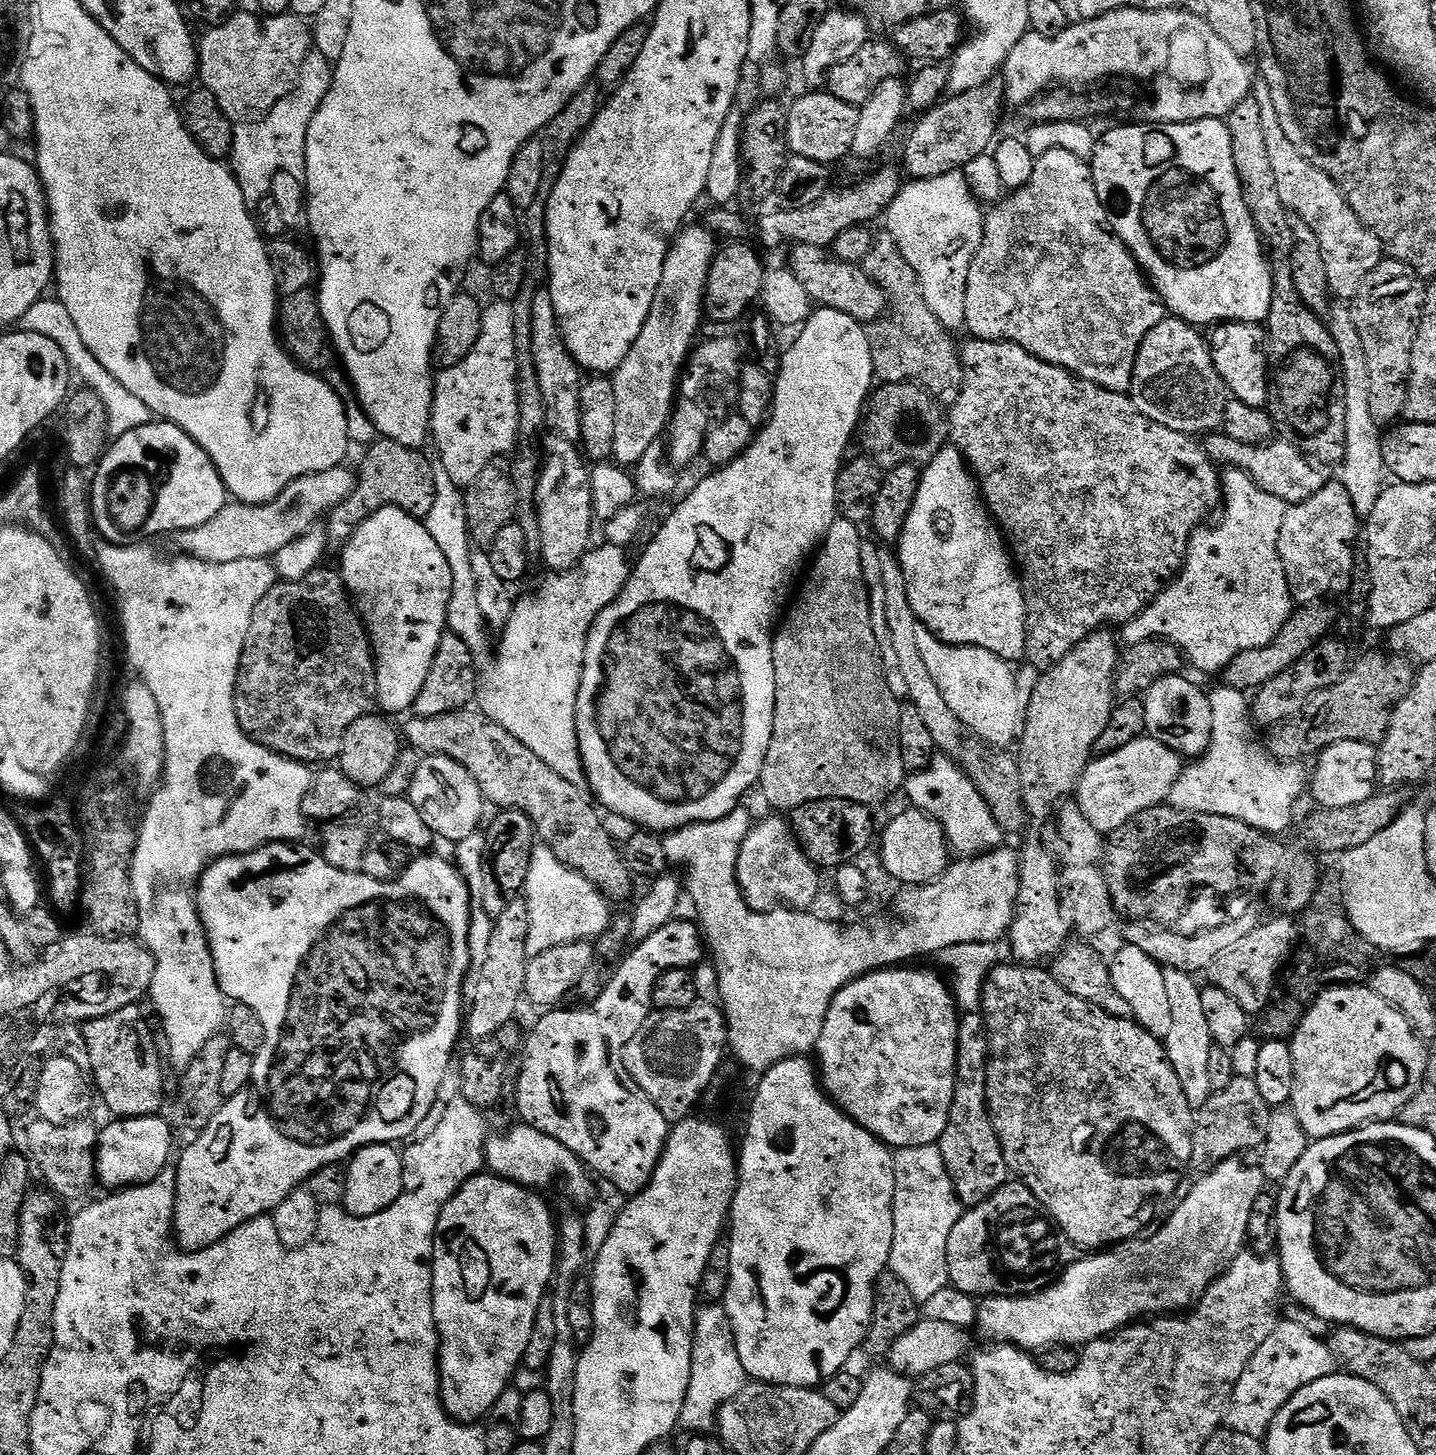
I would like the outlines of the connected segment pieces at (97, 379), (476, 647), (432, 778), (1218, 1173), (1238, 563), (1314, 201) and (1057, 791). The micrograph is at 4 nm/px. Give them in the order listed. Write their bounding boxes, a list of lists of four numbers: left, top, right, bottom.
[[18,298,154,438],[426,458,488,654],[407,756,486,842],[975,1158,1266,1354],[1123,468,1294,673],[1251,78,1385,302],[1018,631,1122,820]]

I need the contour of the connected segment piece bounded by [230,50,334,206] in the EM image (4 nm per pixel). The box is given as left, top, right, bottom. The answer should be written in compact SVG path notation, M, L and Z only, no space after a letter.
M310 51L300 67L299 80L288 95L255 122L241 123L235 129L230 141L230 167L249 206L259 205L271 193L273 178L286 166L303 165L308 127L330 90L333 71L333 65L323 54Z

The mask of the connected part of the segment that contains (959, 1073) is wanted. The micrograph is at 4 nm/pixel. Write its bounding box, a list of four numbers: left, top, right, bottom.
[938,1011,1010,1209]

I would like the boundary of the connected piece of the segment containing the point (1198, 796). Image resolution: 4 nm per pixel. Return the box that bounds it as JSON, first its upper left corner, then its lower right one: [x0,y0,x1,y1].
[1170,686,1306,834]

